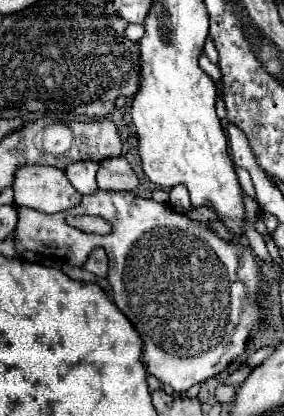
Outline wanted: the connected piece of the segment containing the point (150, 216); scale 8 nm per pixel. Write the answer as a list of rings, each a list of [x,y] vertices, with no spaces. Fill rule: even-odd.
[[[96,190],[96,194],[88,194],[82,198],[82,204],[78,208],[72,208],[72,210],[64,210],[64,212],[56,212],[56,214],[44,214],[44,212],[38,212],[38,210],[32,210],[32,208],[18,208],[18,226],[16,226],[16,250],[18,254],[26,252],[26,250],[32,250],[36,254],[42,254],[43,256],[60,256],[60,258],[66,258],[70,264],[74,266],[82,266],[91,253],[91,250],[96,246],[102,246],[108,254],[108,284],[112,284],[112,300],[114,304],[124,312],[124,316],[134,324],[134,328],[138,330],[142,342],[144,342],[144,364],[148,368],[148,372],[152,376],[156,376],[162,384],[170,386],[174,392],[186,392],[190,386],[194,384],[202,384],[206,382],[208,378],[214,378],[218,374],[222,374],[234,360],[238,360],[240,356],[244,356],[244,350],[246,350],[246,344],[250,342],[250,338],[260,330],[260,322],[264,320],[262,316],[262,310],[260,306],[256,306],[256,300],[262,300],[264,294],[266,294],[266,278],[264,274],[260,272],[260,264],[258,264],[258,258],[254,256],[252,248],[248,244],[242,244],[242,242],[228,242],[228,240],[222,240],[212,228],[208,222],[200,222],[200,220],[192,220],[188,218],[186,214],[182,212],[176,212],[170,204],[158,204],[154,202],[152,198],[146,200],[146,198],[140,198],[132,192],[118,192],[118,190]],[[82,214],[94,214],[94,216],[102,216],[106,220],[112,222],[114,230],[112,234],[108,236],[98,236],[98,234],[86,234],[84,230],[78,230],[70,224],[66,224],[66,216],[82,216]],[[236,330],[236,352],[230,352],[230,344],[232,344],[232,334]]]

